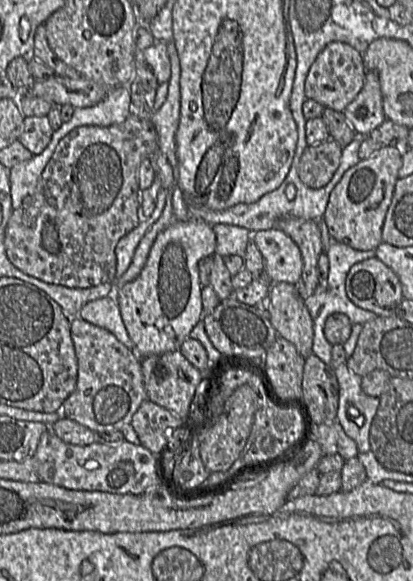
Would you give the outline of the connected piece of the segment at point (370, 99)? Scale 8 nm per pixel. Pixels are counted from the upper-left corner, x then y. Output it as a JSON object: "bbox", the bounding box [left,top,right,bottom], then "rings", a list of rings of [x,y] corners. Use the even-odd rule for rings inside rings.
{"bbox":[343,72,387,136],"rings":[[[365,72],[364,86],[343,113],[357,136],[368,135],[387,120],[377,72]]]}

